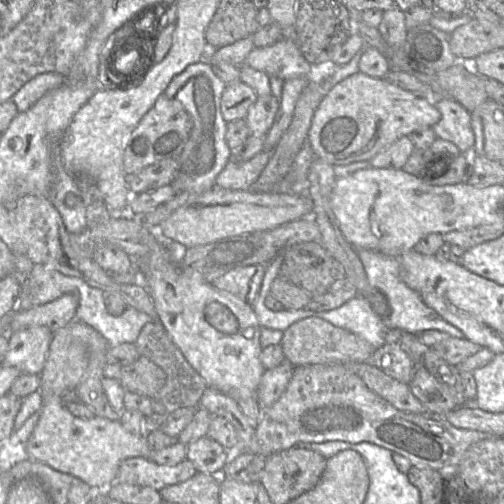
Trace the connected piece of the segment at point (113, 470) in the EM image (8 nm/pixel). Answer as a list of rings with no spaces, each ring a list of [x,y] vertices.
[[[73,320],[53,332],[44,368],[40,374],[40,418],[26,445],[29,459],[72,475],[95,491],[104,491],[115,482],[119,465],[127,458],[144,457],[159,465],[168,466],[177,465],[187,459],[187,446],[179,441],[161,450],[152,450],[145,436],[125,430],[120,421],[96,416],[82,419],[70,414],[63,405],[62,394],[74,391],[80,383],[87,369],[90,353],[106,354],[108,348],[107,340],[98,331],[79,320]]]

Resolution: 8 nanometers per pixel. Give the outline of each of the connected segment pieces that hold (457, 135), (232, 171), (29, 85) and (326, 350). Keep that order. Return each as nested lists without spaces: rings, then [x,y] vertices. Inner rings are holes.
[[[448,96],[433,97],[441,113],[440,120],[432,126],[435,135],[457,146],[461,153],[472,153],[475,143],[471,127],[471,113]]]
[[[256,154],[247,161],[231,158],[216,178],[215,185],[231,190],[251,190],[268,161],[268,154]]]
[[[45,72],[27,81],[13,96],[18,112],[28,110],[44,94],[61,86],[65,77],[59,73]]]
[[[308,317],[293,323],[283,331],[281,347],[285,361],[292,366],[312,364],[356,364],[371,360],[374,347],[354,333],[316,317]]]

